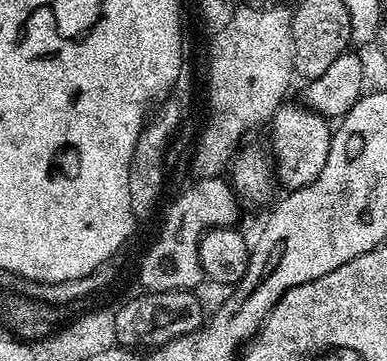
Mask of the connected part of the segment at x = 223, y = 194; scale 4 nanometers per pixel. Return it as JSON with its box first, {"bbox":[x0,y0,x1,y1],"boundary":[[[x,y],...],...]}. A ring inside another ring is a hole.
{"bbox":[138,179,240,292],"boundary":[[[226,179],[195,180],[175,201],[163,220],[163,229],[158,229],[161,242],[154,252],[138,261],[140,289],[147,292],[168,292],[169,290],[191,290],[198,280],[204,279],[203,267],[199,261],[199,243],[208,228],[229,228],[238,225],[240,197]]]}

